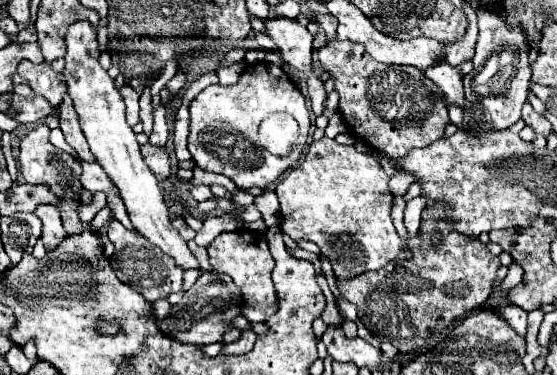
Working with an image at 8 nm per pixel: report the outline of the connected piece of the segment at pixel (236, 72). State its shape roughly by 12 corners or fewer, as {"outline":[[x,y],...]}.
{"outline":[[245,59],[219,68],[221,84],[235,84],[247,68]]}

